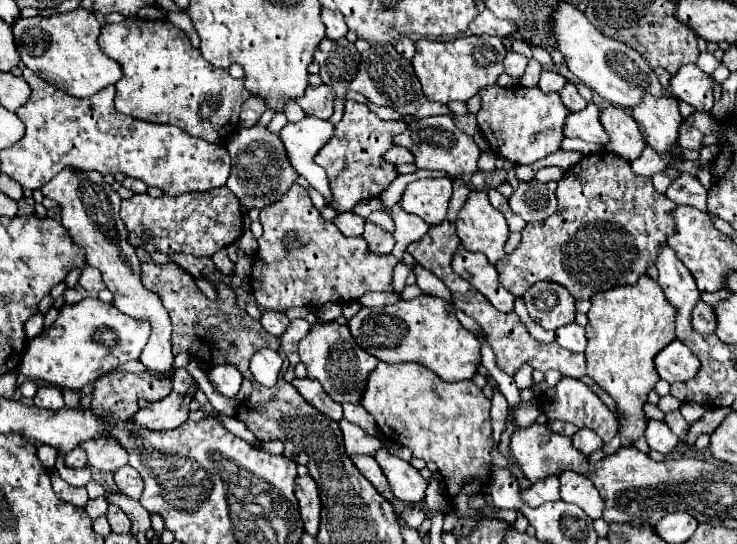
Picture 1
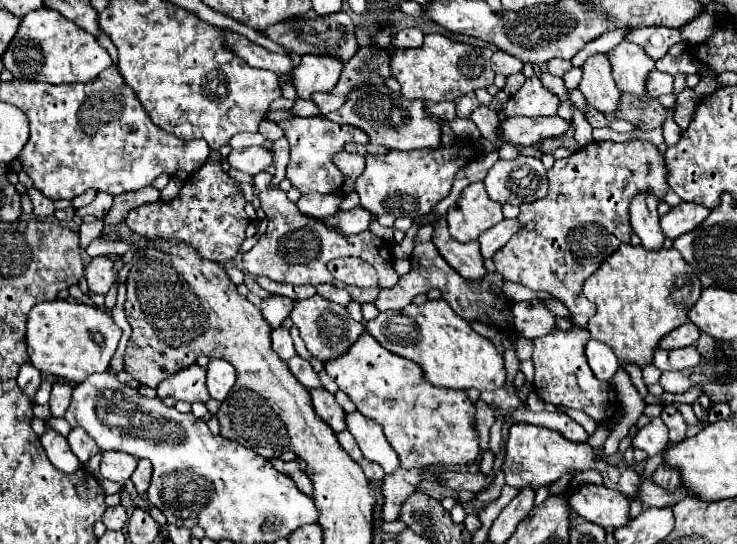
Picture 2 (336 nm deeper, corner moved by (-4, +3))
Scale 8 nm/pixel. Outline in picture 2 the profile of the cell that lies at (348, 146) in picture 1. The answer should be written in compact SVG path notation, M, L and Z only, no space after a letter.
M311 116L311 118L287 118L279 122L285 132L285 138L291 146L291 160L287 164L287 178L301 194L307 192L321 192L333 194L343 186L343 174L335 168L331 158L343 150L345 142L363 142L367 144L367 134L363 130L355 130L353 126L343 126L327 120L325 116Z

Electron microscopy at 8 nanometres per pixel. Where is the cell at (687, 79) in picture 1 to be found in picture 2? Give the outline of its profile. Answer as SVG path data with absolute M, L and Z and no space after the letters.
M653 70L645 80L645 90L647 90L647 94L651 94L651 98L659 98L661 94L671 94L673 92L673 76Z

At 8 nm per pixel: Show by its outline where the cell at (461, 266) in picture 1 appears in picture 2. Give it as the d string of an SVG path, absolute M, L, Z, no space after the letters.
M439 218L433 222L433 244L439 254L467 280L479 280L487 272L483 268L483 256L479 252L479 242L455 242L447 230L447 220Z

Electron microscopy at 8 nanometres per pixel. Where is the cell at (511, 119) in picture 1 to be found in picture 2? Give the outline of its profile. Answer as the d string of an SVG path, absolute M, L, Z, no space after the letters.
M537 76L525 80L521 90L503 106L505 116L553 116L559 108L559 96L545 90Z

